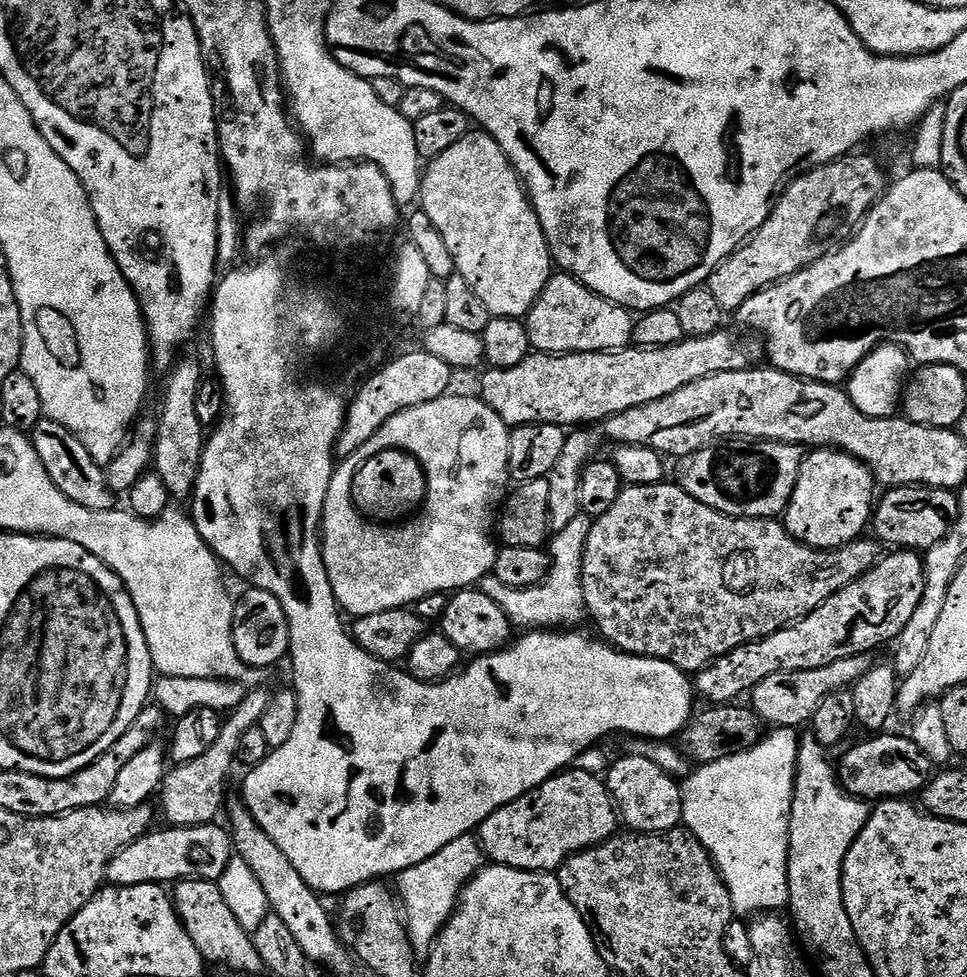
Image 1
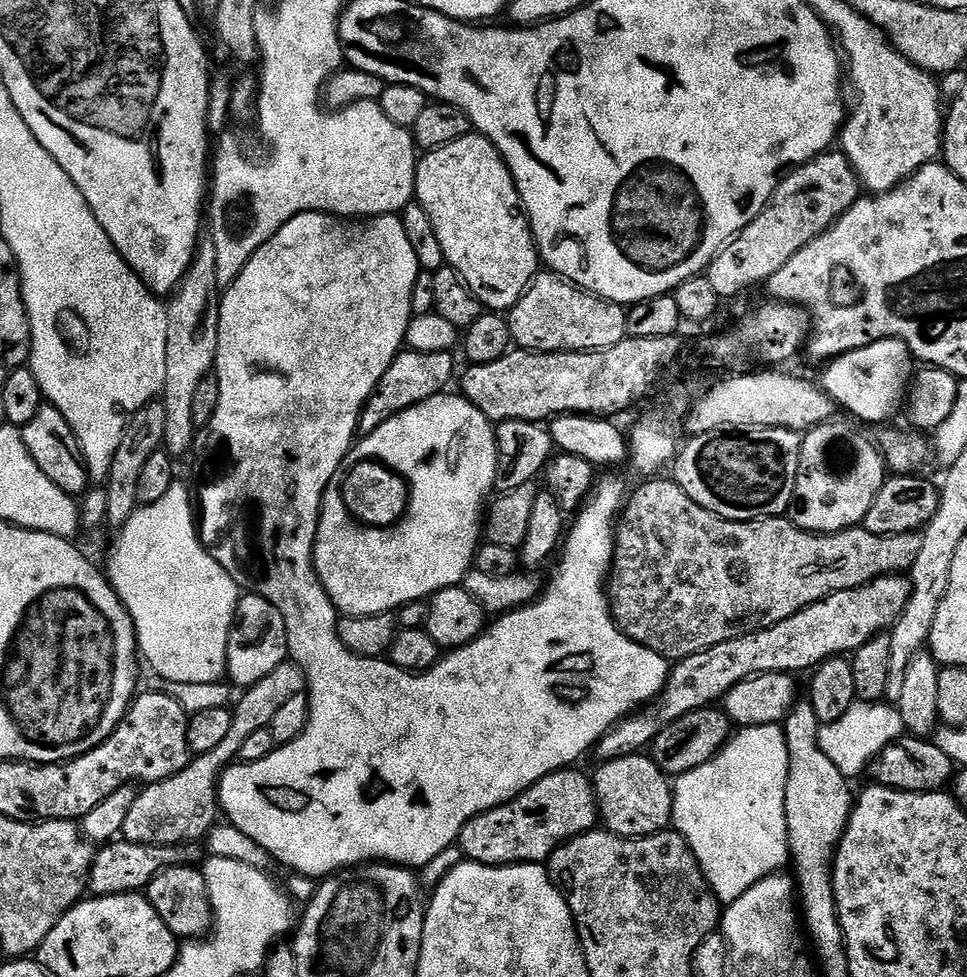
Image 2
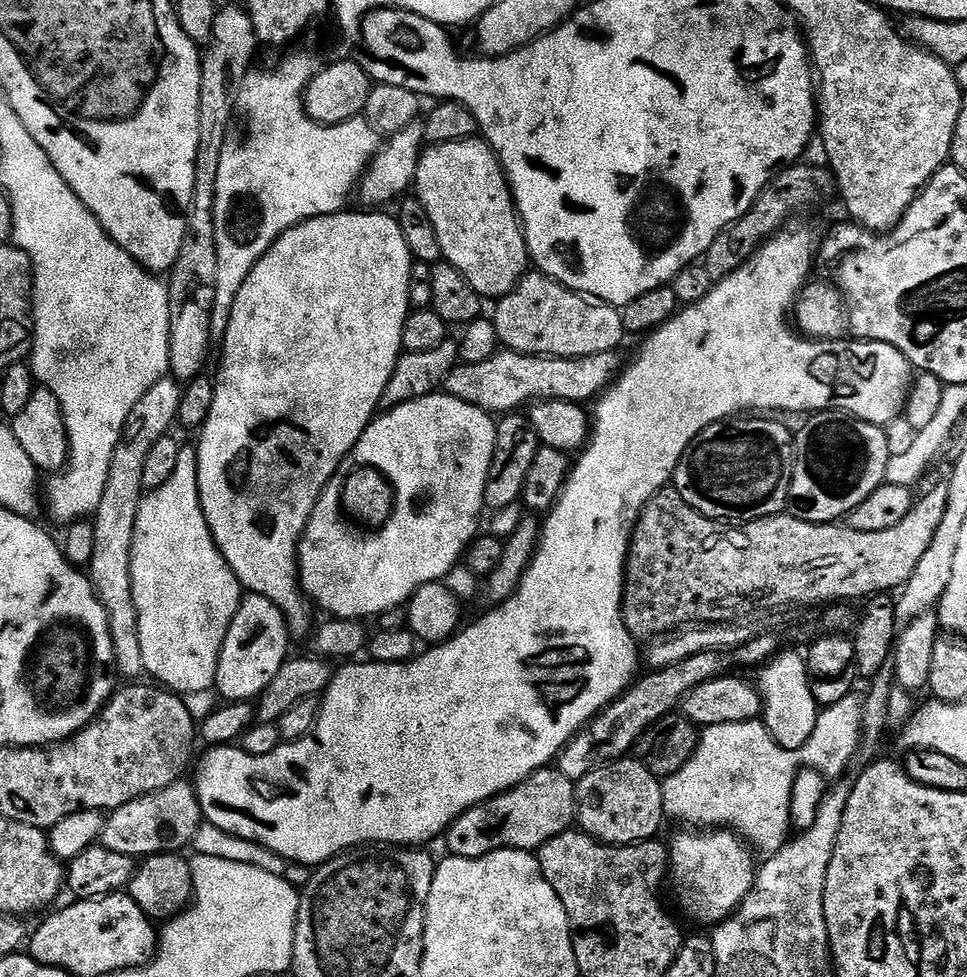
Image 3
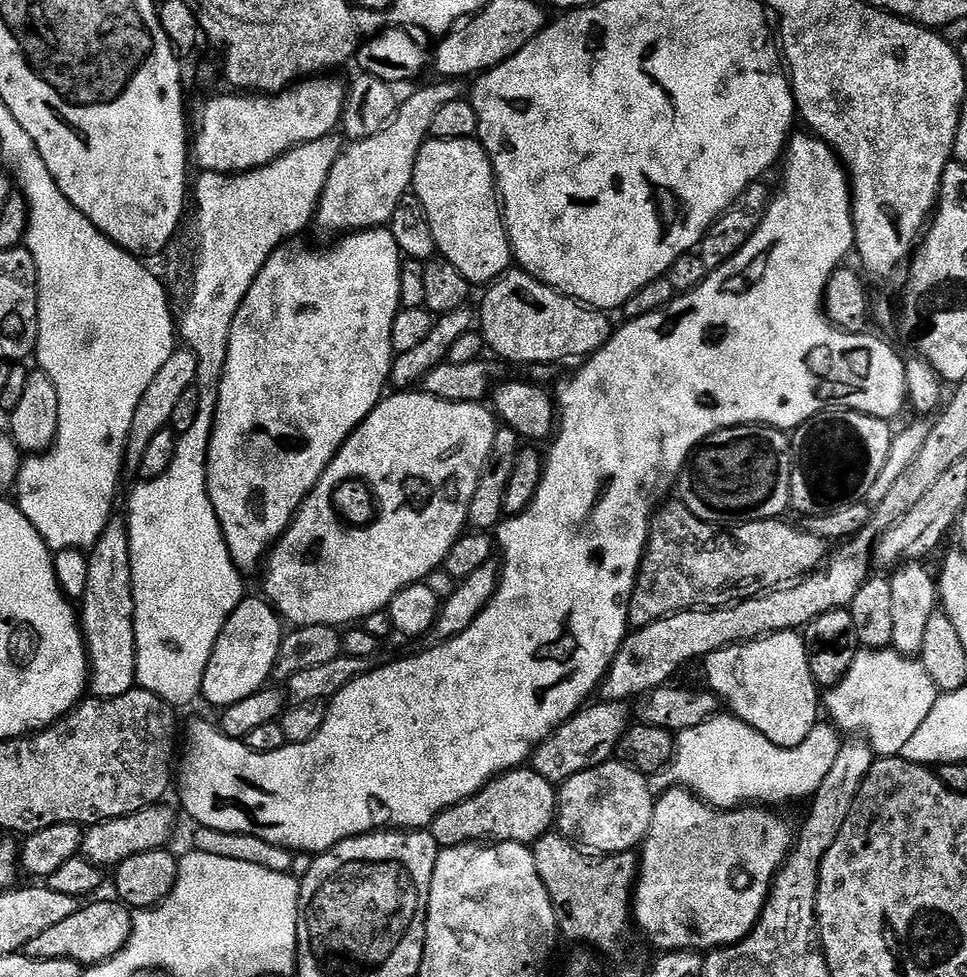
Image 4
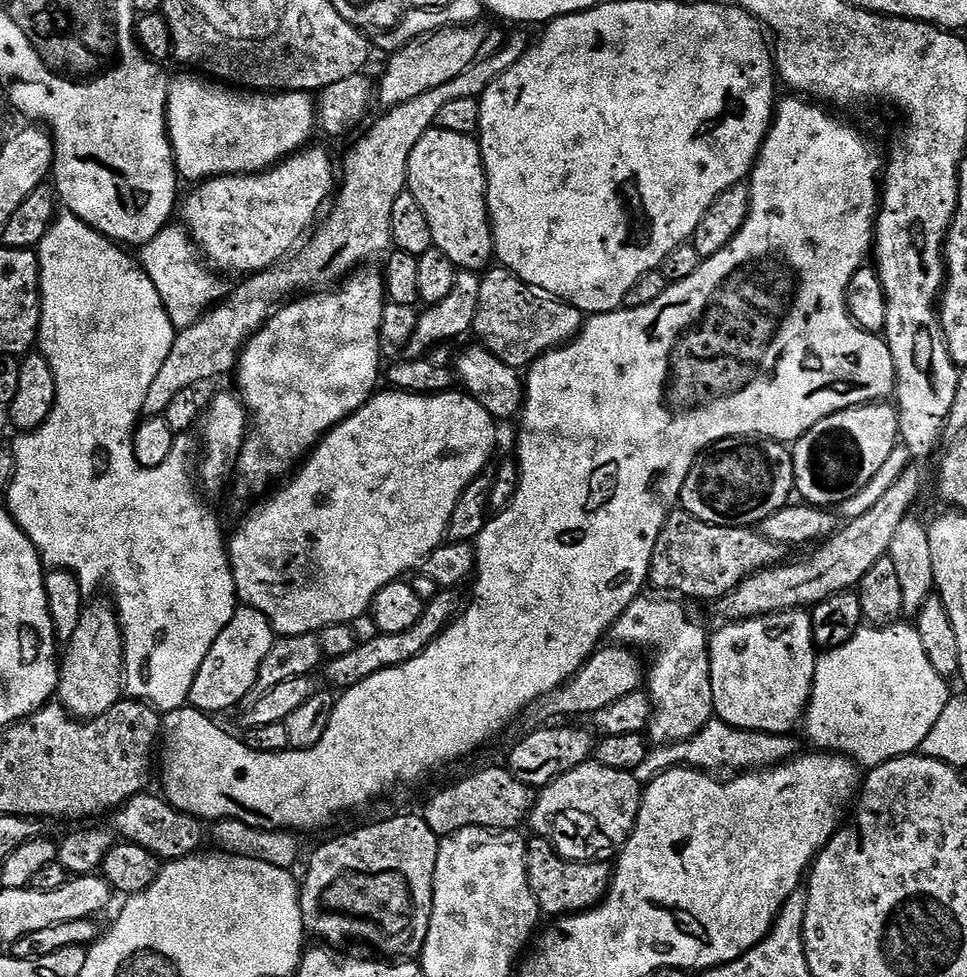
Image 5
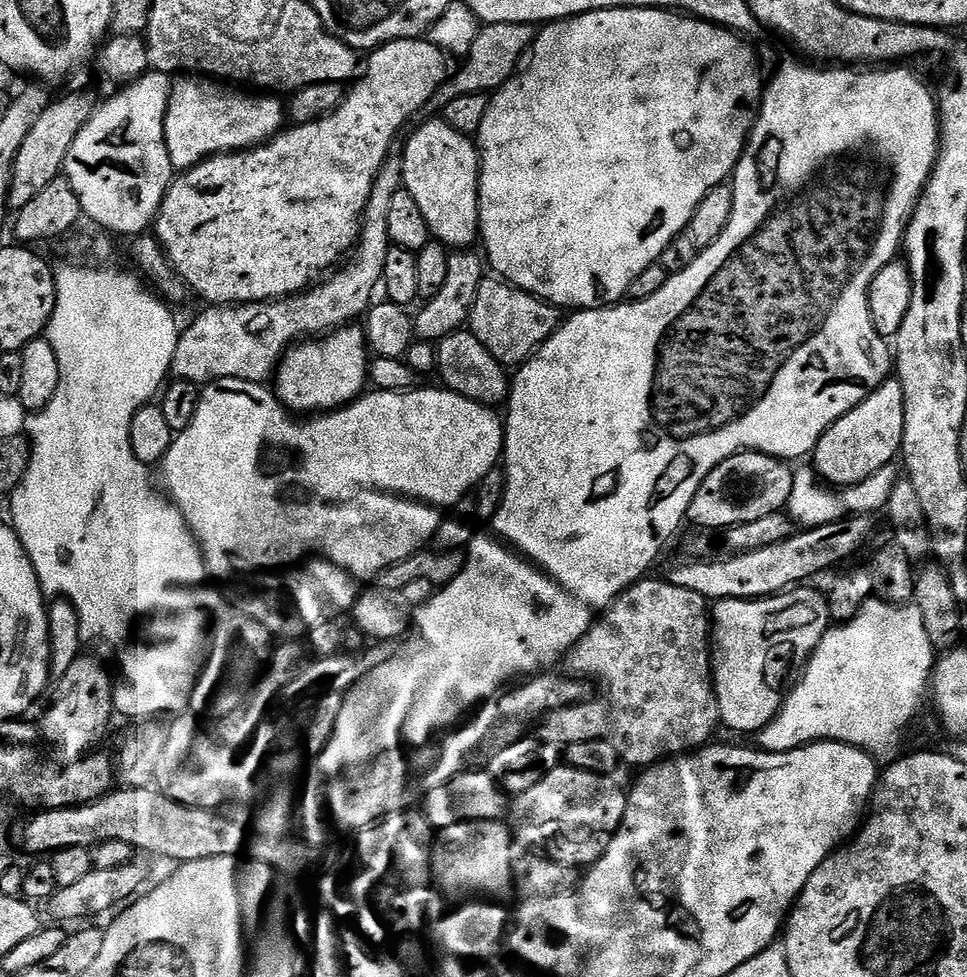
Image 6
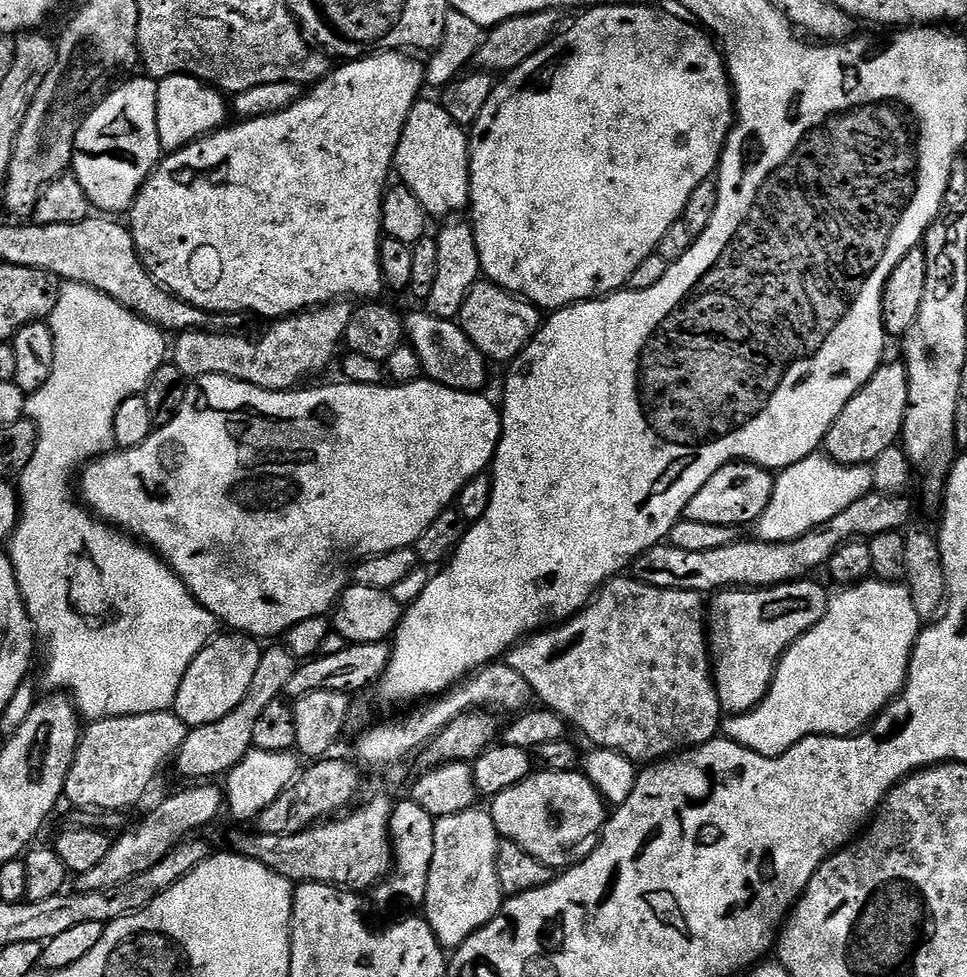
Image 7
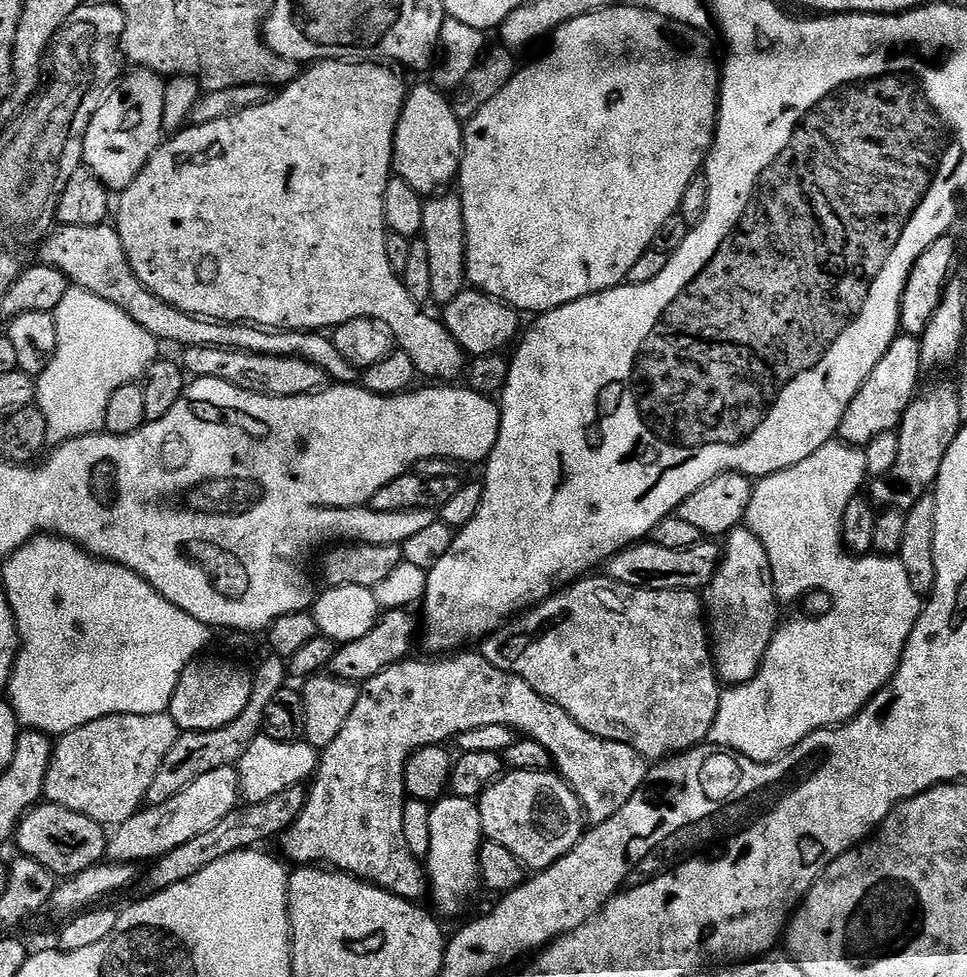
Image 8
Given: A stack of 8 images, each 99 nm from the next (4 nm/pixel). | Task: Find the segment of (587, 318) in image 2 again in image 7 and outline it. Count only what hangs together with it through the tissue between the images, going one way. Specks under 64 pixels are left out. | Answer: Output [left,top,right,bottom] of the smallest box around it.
[458,282,542,362]

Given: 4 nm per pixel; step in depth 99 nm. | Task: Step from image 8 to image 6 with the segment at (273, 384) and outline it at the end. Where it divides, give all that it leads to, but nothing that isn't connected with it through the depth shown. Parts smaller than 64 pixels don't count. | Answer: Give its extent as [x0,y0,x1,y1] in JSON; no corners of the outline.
[171,158,401,386]

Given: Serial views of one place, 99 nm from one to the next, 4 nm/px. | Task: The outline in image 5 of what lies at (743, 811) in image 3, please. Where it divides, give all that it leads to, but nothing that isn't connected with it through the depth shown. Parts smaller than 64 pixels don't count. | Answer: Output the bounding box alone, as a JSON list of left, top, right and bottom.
[634,718,801,786]

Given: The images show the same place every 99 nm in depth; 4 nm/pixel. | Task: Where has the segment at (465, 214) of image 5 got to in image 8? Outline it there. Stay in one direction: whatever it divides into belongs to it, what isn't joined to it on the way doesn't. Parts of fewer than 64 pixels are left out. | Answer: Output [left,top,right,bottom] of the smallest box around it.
[392,84,464,194]

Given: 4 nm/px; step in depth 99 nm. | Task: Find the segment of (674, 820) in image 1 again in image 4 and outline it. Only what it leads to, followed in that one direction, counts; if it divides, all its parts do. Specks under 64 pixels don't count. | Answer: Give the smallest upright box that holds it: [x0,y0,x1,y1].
[558,762,657,854]

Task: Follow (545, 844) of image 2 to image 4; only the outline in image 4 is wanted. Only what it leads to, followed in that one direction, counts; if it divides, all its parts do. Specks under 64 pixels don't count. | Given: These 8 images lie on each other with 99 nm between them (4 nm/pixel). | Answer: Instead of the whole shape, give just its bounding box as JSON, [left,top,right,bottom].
[430,766,558,848]

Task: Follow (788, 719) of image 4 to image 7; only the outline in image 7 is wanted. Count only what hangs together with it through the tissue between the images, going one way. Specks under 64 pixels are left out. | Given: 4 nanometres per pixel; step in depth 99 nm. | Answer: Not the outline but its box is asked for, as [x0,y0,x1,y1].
[706,585,830,716]

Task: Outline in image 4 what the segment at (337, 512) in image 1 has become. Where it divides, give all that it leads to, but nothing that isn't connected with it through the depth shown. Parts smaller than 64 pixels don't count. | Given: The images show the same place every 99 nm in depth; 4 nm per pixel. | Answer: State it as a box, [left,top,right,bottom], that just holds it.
[262,390,498,628]

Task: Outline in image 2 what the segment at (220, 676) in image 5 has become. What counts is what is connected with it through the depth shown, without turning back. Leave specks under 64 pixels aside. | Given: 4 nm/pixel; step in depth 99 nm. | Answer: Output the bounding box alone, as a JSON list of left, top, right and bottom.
[228,594,289,688]

